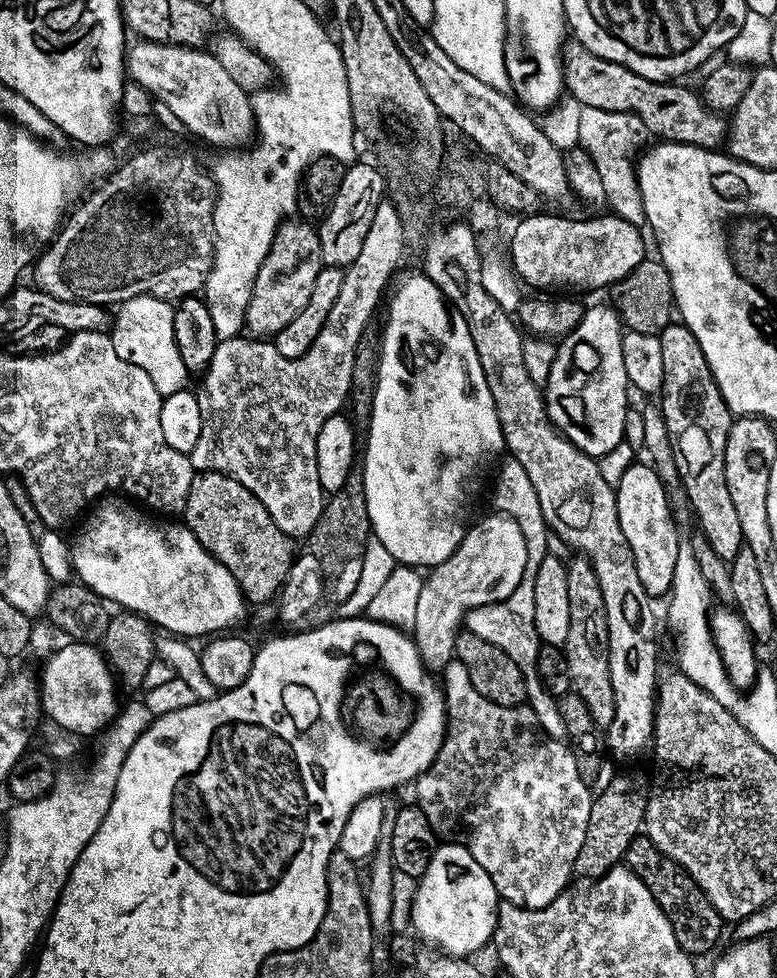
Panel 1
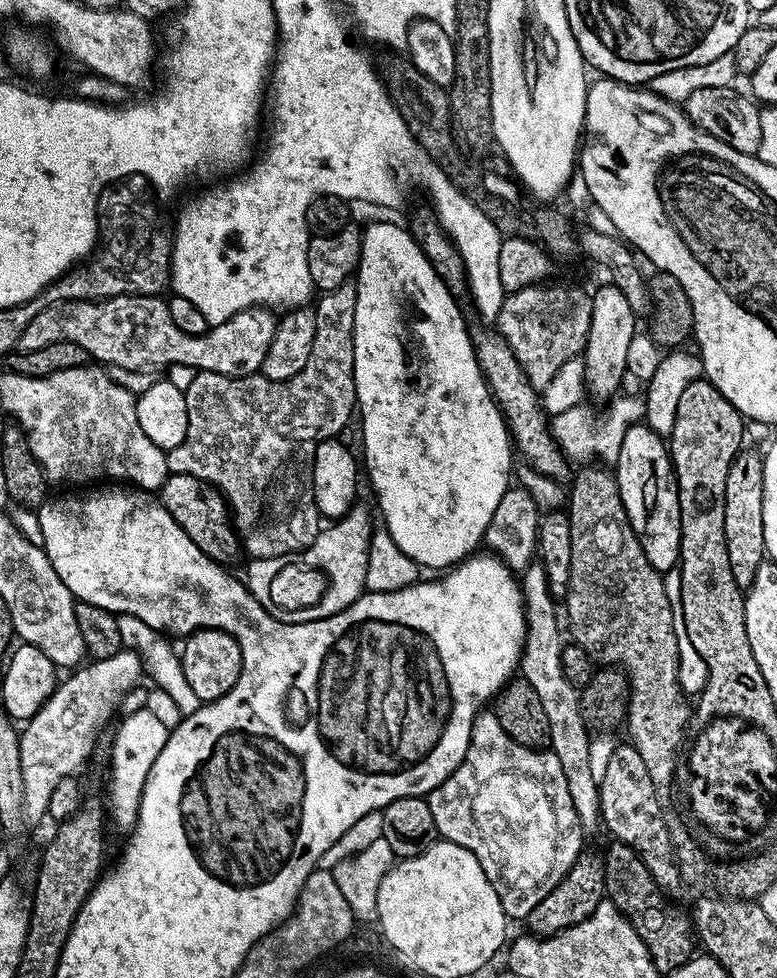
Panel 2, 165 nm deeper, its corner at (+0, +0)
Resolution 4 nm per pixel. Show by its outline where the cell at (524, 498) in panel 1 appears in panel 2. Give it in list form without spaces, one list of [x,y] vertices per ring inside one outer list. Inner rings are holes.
[[[533,562],[528,565],[522,576],[522,591],[524,593],[524,611],[528,621],[528,633],[524,636],[524,650],[520,653],[519,671],[522,673],[522,679],[530,682],[534,686],[538,698],[542,702],[542,707],[546,713],[546,722],[550,722],[550,734],[548,742],[550,750],[558,758],[558,763],[562,766],[562,774],[566,774],[566,790],[570,790],[570,802],[574,802],[574,807],[578,812],[580,824],[585,833],[592,834],[597,827],[601,827],[600,819],[600,785],[598,783],[597,769],[592,769],[592,740],[590,729],[585,726],[580,709],[580,693],[577,688],[562,674],[562,658],[560,650],[562,639],[560,640],[560,628],[562,632],[562,620],[556,617],[557,601],[552,599],[548,589],[548,579],[546,570],[539,562]]]

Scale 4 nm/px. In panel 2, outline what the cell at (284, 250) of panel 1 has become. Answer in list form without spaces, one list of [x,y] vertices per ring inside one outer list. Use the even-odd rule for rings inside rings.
[[[128,293],[110,296],[104,300],[68,299],[51,304],[43,308],[28,324],[23,341],[34,348],[48,346],[56,340],[73,341],[75,345],[82,346],[97,363],[112,364],[124,372],[140,372],[149,369],[148,366],[178,364],[190,366],[192,370],[226,374],[234,378],[255,375],[259,371],[274,336],[277,319],[271,309],[256,305],[232,315],[226,322],[209,327],[202,335],[194,336],[178,329],[170,317],[169,306],[163,297]]]

